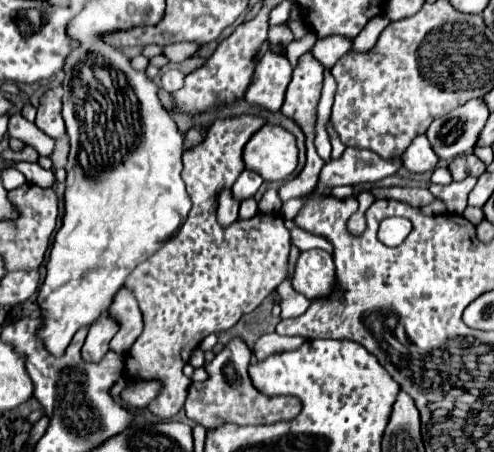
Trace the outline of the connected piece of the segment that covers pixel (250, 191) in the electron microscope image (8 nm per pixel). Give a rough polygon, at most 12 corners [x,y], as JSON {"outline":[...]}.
{"outline":[[244,170],[232,186],[236,200],[252,198],[262,180]]}

